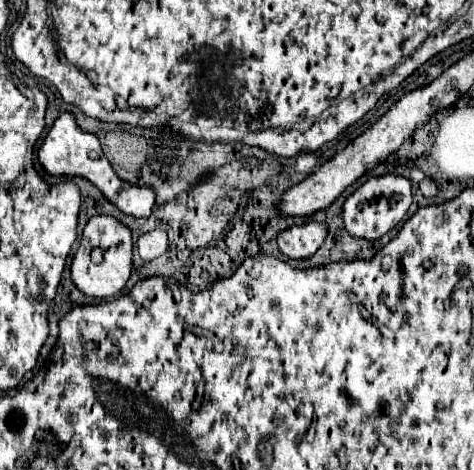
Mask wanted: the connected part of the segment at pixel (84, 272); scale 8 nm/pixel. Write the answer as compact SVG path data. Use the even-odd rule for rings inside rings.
M95 215L87 221L85 229L83 229L83 237L81 237L81 245L73 255L71 261L71 281L75 283L75 287L85 293L87 297L95 297L95 299L103 299L109 295L119 293L133 269L133 241L131 241L131 231L117 221L111 215ZM99 249L103 253L103 259L99 263L93 263L91 253Z

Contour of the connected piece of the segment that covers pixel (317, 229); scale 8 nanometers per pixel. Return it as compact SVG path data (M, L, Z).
M315 221L294 225L277 237L279 251L293 260L311 257L321 247L327 233L327 226Z

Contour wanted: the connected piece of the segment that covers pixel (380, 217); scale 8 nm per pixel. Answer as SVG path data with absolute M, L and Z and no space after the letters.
M381 175L381 177L371 177L365 181L355 193L349 195L349 199L343 205L343 223L345 229L353 237L363 237L377 241L385 233L389 233L409 211L413 203L413 191L411 191L411 181L401 177L401 175Z

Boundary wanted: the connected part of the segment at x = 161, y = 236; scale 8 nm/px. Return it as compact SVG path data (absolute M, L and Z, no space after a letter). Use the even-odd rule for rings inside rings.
M161 229L149 231L149 233L141 235L139 241L137 241L139 255L141 255L141 259L145 259L145 261L159 257L161 253L167 251L167 247L169 247L169 243L167 243L167 233L161 231Z

